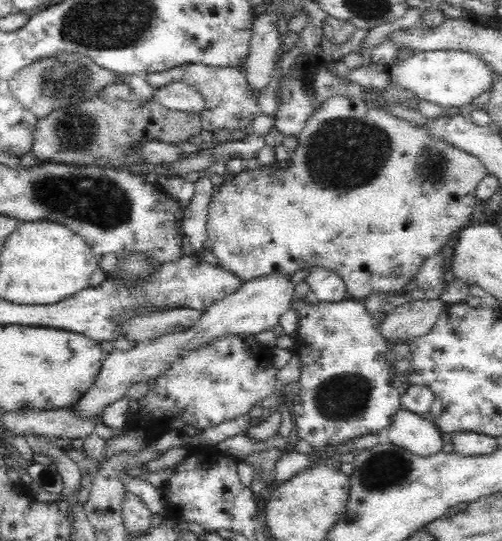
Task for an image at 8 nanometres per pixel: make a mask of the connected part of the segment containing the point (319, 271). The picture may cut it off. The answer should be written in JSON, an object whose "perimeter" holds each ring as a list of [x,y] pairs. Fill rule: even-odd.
{"perimeter":[[[318,265],[310,267],[309,270],[305,283],[316,293],[319,302],[331,303],[346,300],[346,285],[335,272]]]}

